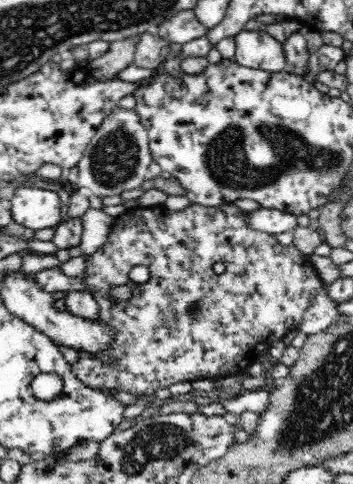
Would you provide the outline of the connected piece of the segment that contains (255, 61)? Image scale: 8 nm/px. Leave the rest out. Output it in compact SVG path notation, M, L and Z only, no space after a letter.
M263 30L240 31L234 35L236 52L232 60L246 68L264 69L270 73L287 70L283 44Z

